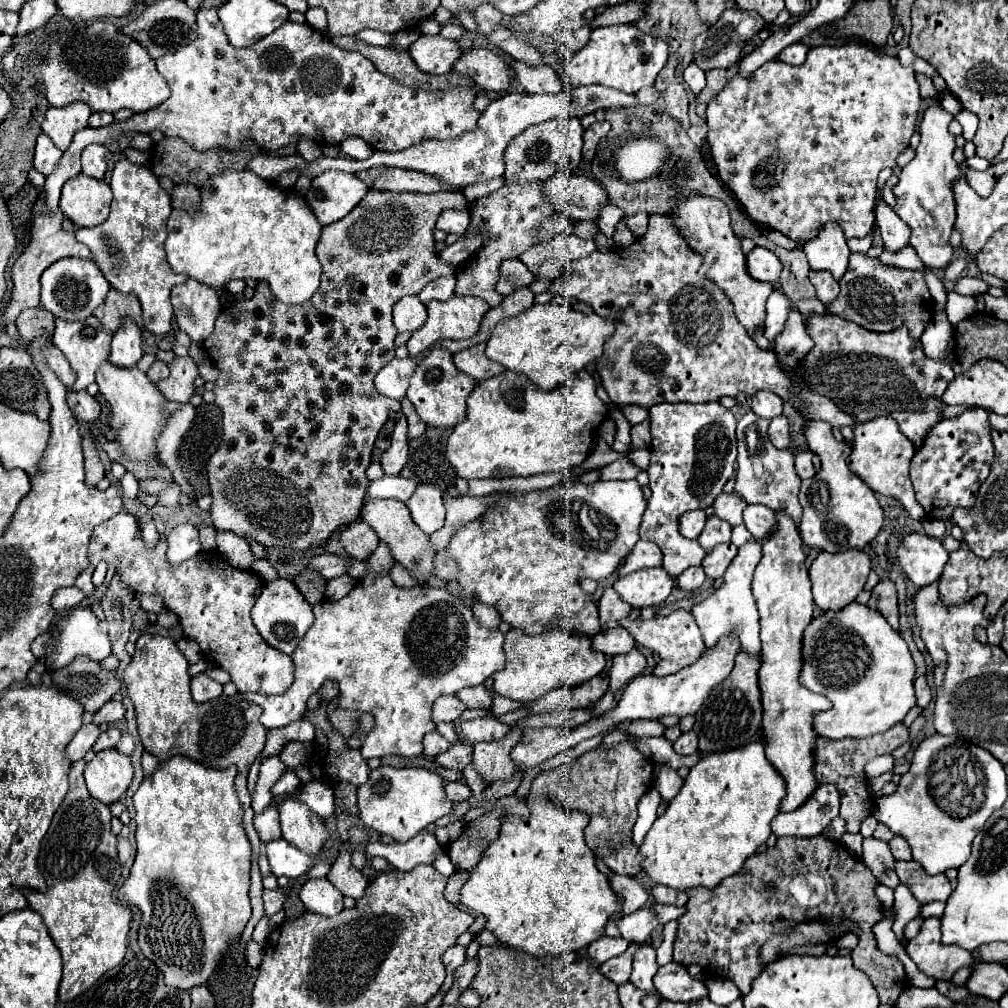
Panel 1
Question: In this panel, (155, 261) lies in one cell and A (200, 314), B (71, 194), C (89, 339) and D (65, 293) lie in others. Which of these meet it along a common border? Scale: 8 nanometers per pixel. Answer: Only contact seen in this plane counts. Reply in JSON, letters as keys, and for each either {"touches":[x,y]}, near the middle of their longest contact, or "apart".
{"A":{"touches":[170,296]},"B":{"touches":[108,213]},"C":"apart","D":{"touches":[101,271]}}

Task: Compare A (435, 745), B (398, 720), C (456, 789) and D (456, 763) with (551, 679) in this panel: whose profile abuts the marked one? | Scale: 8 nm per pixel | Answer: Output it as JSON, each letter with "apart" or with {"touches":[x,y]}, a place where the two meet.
{"A":"apart","B":{"touches":[504,656]},"C":"apart","D":"apart"}

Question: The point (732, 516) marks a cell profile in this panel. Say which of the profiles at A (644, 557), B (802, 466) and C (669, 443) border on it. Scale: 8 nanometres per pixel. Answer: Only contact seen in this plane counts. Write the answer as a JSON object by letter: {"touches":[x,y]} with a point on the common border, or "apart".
{"A":"apart","B":"apart","C":{"touches":[716,495]}}

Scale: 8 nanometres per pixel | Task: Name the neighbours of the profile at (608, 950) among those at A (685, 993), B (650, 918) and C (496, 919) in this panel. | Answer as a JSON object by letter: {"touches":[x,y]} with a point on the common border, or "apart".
{"A":"apart","B":{"touches":[625,938]},"C":{"touches":[596,939]}}

